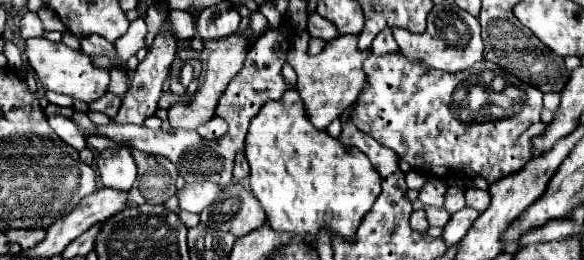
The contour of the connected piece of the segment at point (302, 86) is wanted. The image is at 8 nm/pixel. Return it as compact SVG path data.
M306 18L306 30L296 30L296 36L292 41L291 49L287 55L287 62L296 70L297 81L296 81L296 90L304 102L304 108L306 108L306 114L308 114L308 120L314 124L314 128L318 130L324 130L332 120L340 118L344 114L344 110L358 98L360 90L364 88L364 72L362 72L362 62L364 58L368 58L370 52L366 50L358 50L356 46L356 38L352 36L346 36L346 38L334 38L330 42L326 42L324 50L316 56L308 55L308 43L310 40L310 35L307 32L307 21Z

